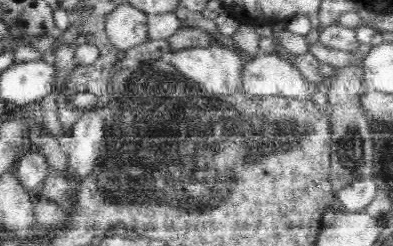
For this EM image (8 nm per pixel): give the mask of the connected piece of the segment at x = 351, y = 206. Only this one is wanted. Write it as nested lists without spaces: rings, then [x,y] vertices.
[[[375,177],[354,180],[338,191],[338,198],[345,211],[360,212],[376,197],[377,182]]]

